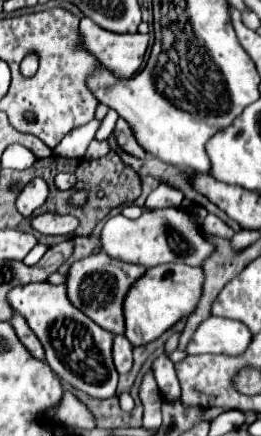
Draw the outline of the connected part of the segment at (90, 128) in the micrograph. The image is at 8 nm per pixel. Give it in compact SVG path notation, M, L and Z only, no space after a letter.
M93 119L87 125L75 127L71 133L67 133L63 137L63 141L53 149L53 153L59 155L59 157L85 157L85 151L89 147L89 143L95 139L99 123L101 121Z

